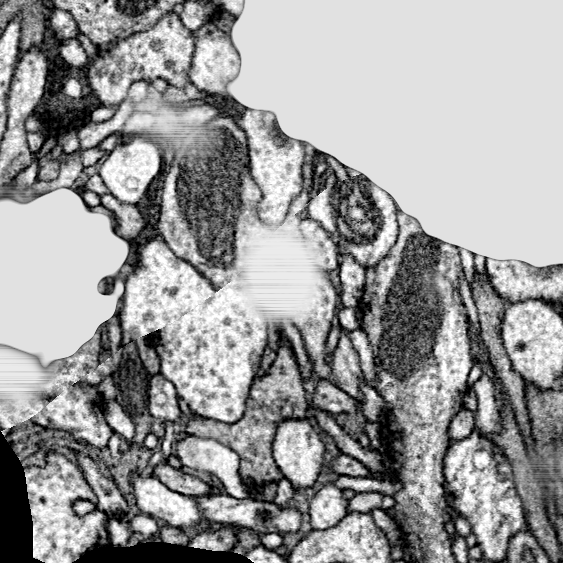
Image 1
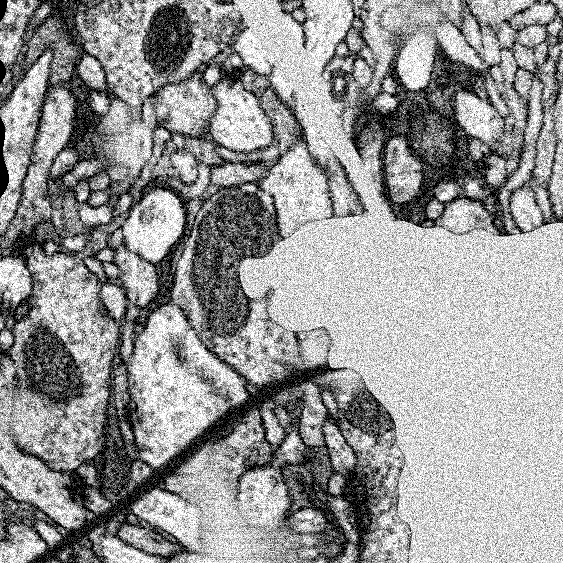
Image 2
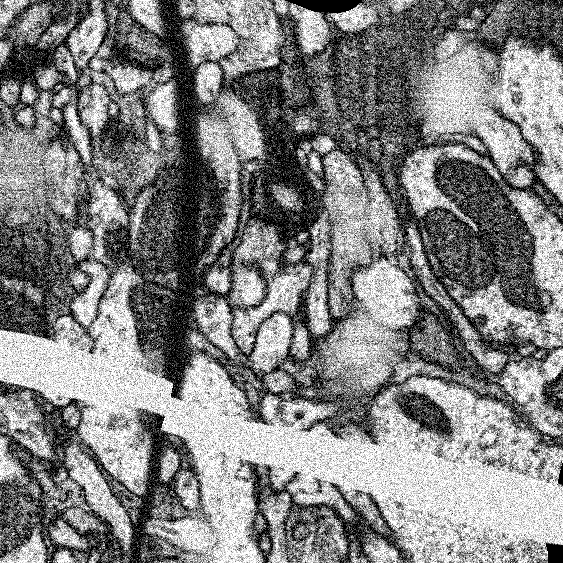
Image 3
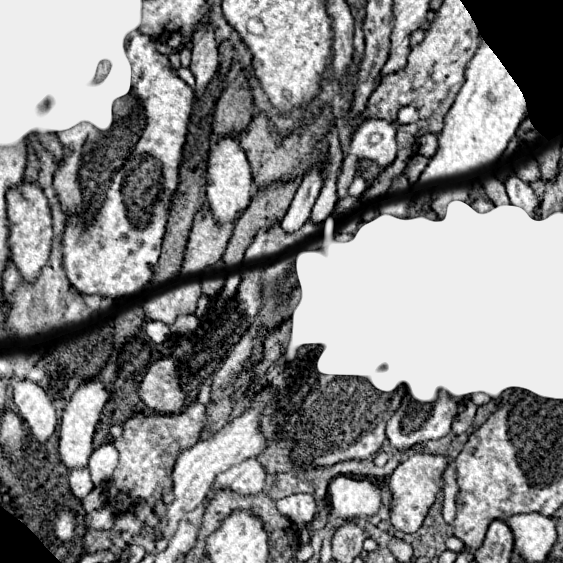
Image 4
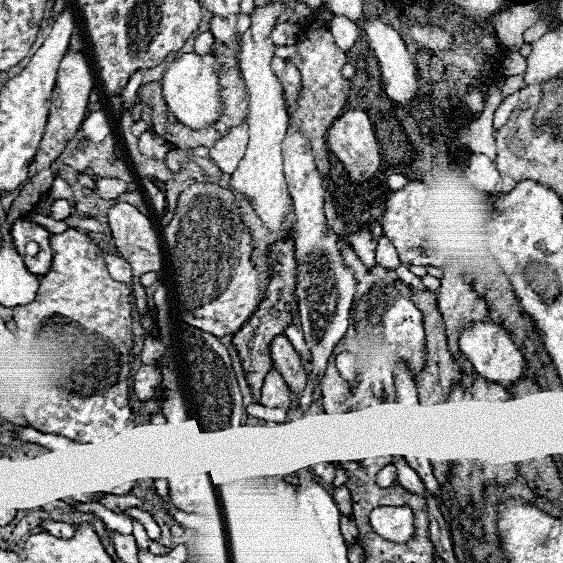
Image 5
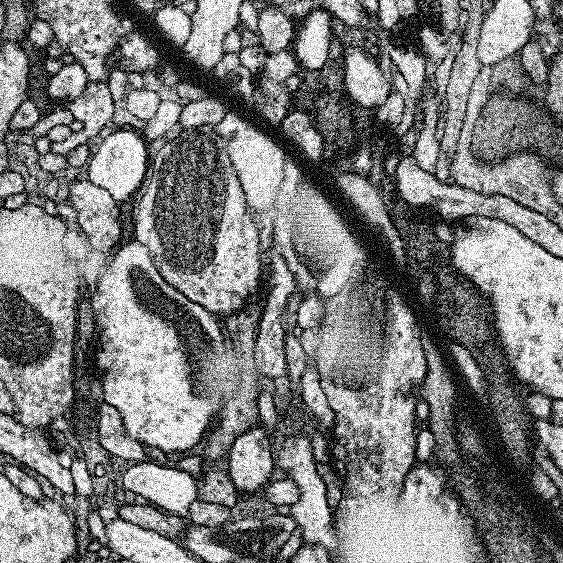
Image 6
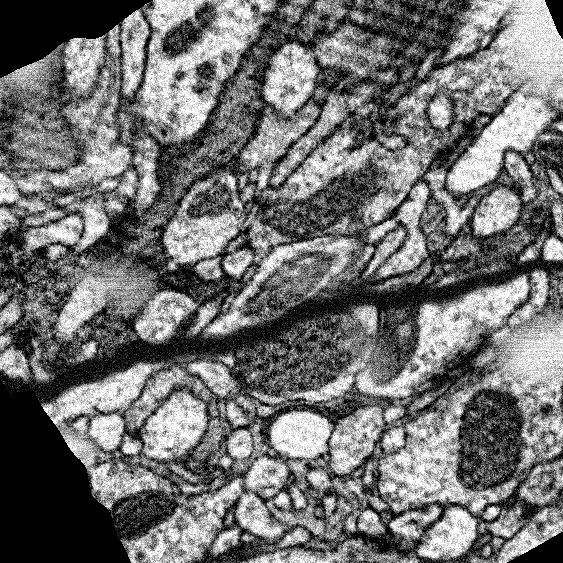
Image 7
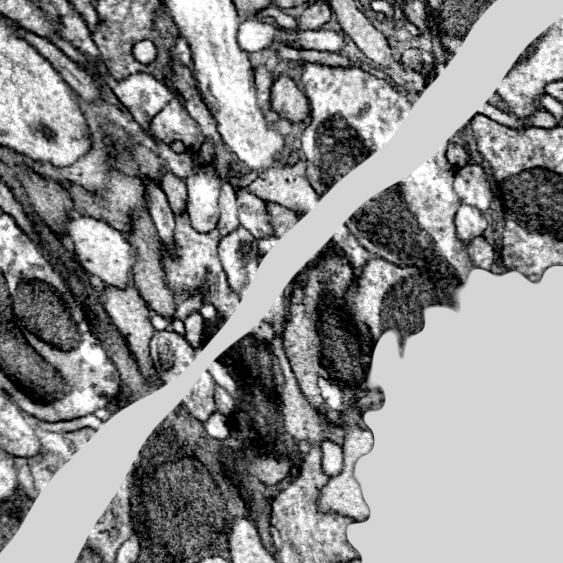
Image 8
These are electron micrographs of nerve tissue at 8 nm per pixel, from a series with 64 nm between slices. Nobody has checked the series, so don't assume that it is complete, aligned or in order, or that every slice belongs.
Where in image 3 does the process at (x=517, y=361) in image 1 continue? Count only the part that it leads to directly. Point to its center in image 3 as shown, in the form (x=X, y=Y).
(x=388, y=293)

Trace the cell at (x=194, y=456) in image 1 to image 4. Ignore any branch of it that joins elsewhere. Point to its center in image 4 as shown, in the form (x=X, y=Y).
(x=523, y=199)

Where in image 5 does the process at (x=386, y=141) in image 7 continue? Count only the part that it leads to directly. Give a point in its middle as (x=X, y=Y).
(x=385, y=478)

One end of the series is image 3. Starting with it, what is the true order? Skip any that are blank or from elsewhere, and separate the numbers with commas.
3, 8, 4, 5, 7, 6, 2, 1

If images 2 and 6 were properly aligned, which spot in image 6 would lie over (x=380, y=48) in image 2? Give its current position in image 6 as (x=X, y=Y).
(x=274, y=30)

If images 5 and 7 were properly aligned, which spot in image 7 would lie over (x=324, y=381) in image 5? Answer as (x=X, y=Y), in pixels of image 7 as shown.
(x=380, y=219)

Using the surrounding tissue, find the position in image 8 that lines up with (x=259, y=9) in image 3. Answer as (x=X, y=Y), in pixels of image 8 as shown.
(x=297, y=548)

